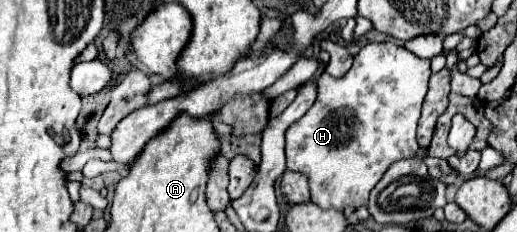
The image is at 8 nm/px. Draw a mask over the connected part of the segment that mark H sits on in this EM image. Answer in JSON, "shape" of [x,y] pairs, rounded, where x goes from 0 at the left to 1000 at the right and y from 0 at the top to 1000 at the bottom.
{"shape":[[[718,177],[698,203],[683,254],[683,289],[663,332],[640,332],[621,315],[617,409],[605,461],[559,556],[551,565],[551,668],[555,728],[578,737],[598,772],[602,866],[621,901],[667,901],[698,892],[710,875],[718,815],[733,789],[756,703],[803,677],[810,625],[803,608],[803,556],[814,487],[818,418],[826,409],[826,366],[834,332],[830,254],[803,246],[760,177],[729,185]]]}

